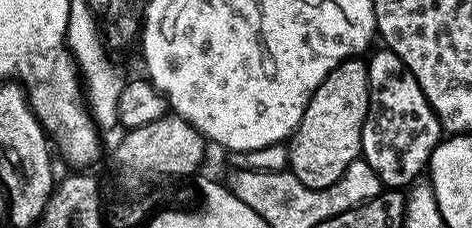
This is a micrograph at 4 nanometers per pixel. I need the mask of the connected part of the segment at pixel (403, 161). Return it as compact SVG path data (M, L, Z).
M378 50L366 63L369 104L361 133L360 155L362 161L375 168L382 187L405 188L416 183L417 173L428 167L430 156L442 141L443 131L419 82L403 60L390 50Z

